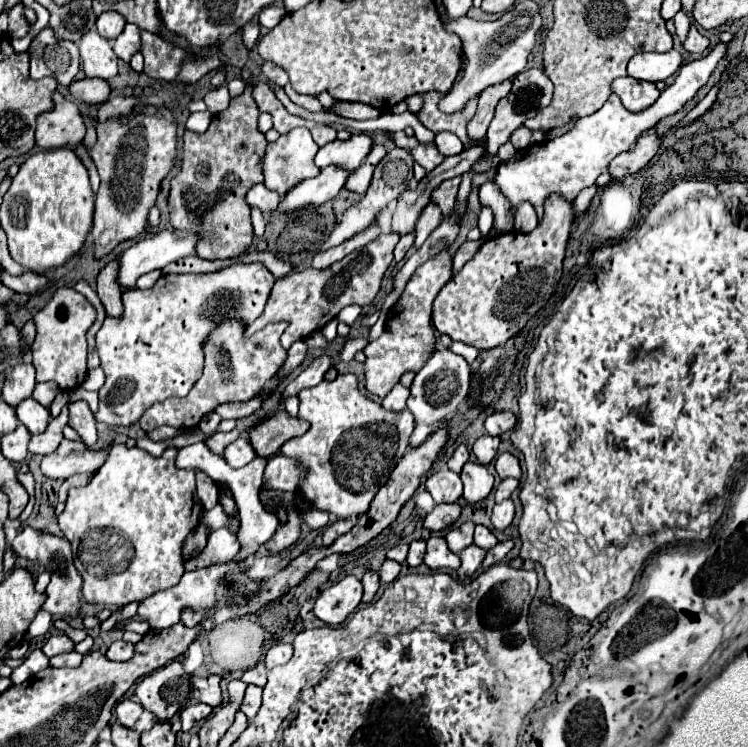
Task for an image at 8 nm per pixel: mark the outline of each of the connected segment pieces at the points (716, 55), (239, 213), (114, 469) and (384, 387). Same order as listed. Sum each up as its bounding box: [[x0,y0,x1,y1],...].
[[494,42,730,216],[170,82,268,259],[58,444,204,606],[364,252,452,398]]

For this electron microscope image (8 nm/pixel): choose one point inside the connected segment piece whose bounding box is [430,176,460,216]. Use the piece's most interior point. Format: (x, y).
(444, 195)

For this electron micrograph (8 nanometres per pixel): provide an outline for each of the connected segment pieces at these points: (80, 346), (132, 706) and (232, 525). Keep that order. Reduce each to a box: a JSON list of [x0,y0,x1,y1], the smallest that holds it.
[[32,288,96,390],[116,698,144,728],[202,504,238,534]]

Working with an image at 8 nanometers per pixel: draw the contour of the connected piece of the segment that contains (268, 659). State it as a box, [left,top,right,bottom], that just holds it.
[264,644,292,670]

